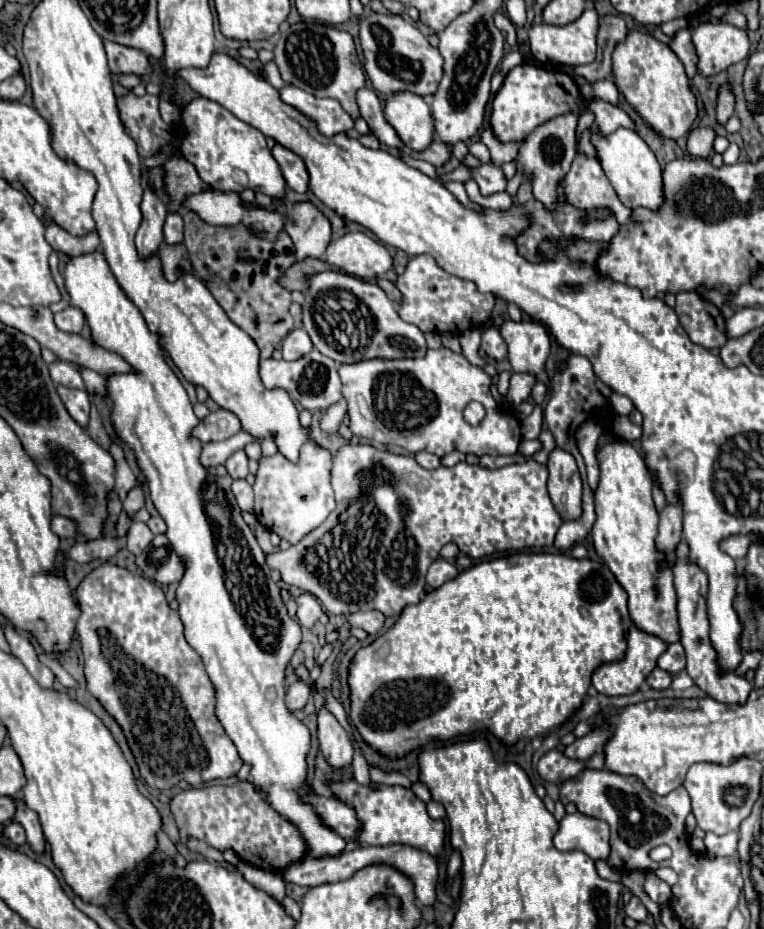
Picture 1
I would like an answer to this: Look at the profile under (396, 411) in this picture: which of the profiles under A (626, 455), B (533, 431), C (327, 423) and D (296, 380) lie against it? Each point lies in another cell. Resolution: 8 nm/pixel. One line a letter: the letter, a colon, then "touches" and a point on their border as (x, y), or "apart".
A: apart
B: touches (520, 429)
C: touches (346, 404)
D: touches (341, 381)

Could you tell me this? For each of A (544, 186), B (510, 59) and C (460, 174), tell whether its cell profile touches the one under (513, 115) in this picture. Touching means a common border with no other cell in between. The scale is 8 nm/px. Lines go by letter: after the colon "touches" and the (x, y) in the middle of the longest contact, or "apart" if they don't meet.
A: touches (550, 118)
B: touches (515, 66)
C: apart

